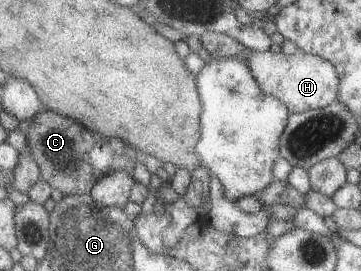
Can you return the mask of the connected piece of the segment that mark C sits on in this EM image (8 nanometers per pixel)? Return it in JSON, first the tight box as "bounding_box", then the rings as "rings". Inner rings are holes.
{"bounding_box":[26,109,141,196],"rings":[[[44,109],[38,113],[29,125],[26,135],[33,157],[41,169],[42,180],[60,191],[63,196],[91,193],[102,177],[120,169],[132,174],[136,162],[141,160],[136,147],[124,139],[93,133],[80,122],[52,110]]]}

